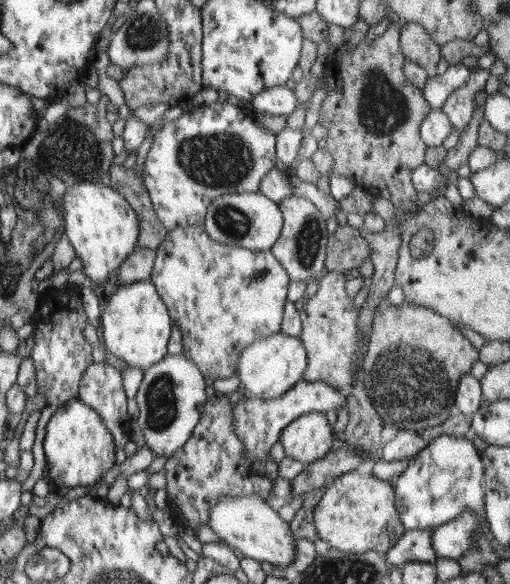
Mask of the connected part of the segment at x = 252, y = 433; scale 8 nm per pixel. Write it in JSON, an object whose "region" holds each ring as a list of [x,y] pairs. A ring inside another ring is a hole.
{"region":[[[299,381],[287,393],[275,399],[264,400],[257,396],[248,395],[235,406],[234,431],[245,444],[245,458],[267,459],[267,453],[274,444],[280,441],[280,435],[285,427],[295,422],[300,415],[309,412],[324,412],[333,409],[338,411],[341,405],[346,406],[345,392],[325,382]]]}

